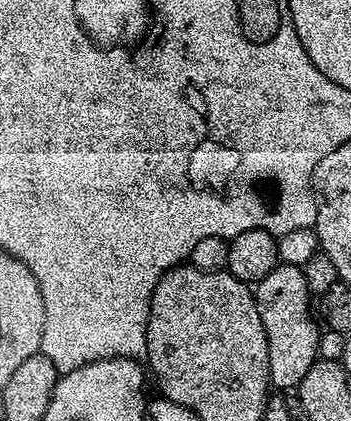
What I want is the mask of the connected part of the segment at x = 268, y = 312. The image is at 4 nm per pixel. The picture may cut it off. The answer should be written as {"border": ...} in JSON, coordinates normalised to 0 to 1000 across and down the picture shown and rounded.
{"border":[[[801,622],[778,644],[758,648],[746,670],[726,675],[724,698],[735,743],[746,753],[746,772],[758,781],[764,895],[772,917],[852,922],[860,895],[872,895],[883,867],[895,867],[906,850],[915,789],[895,755],[892,732],[889,739],[877,732],[883,694],[866,646],[852,634]]]}

